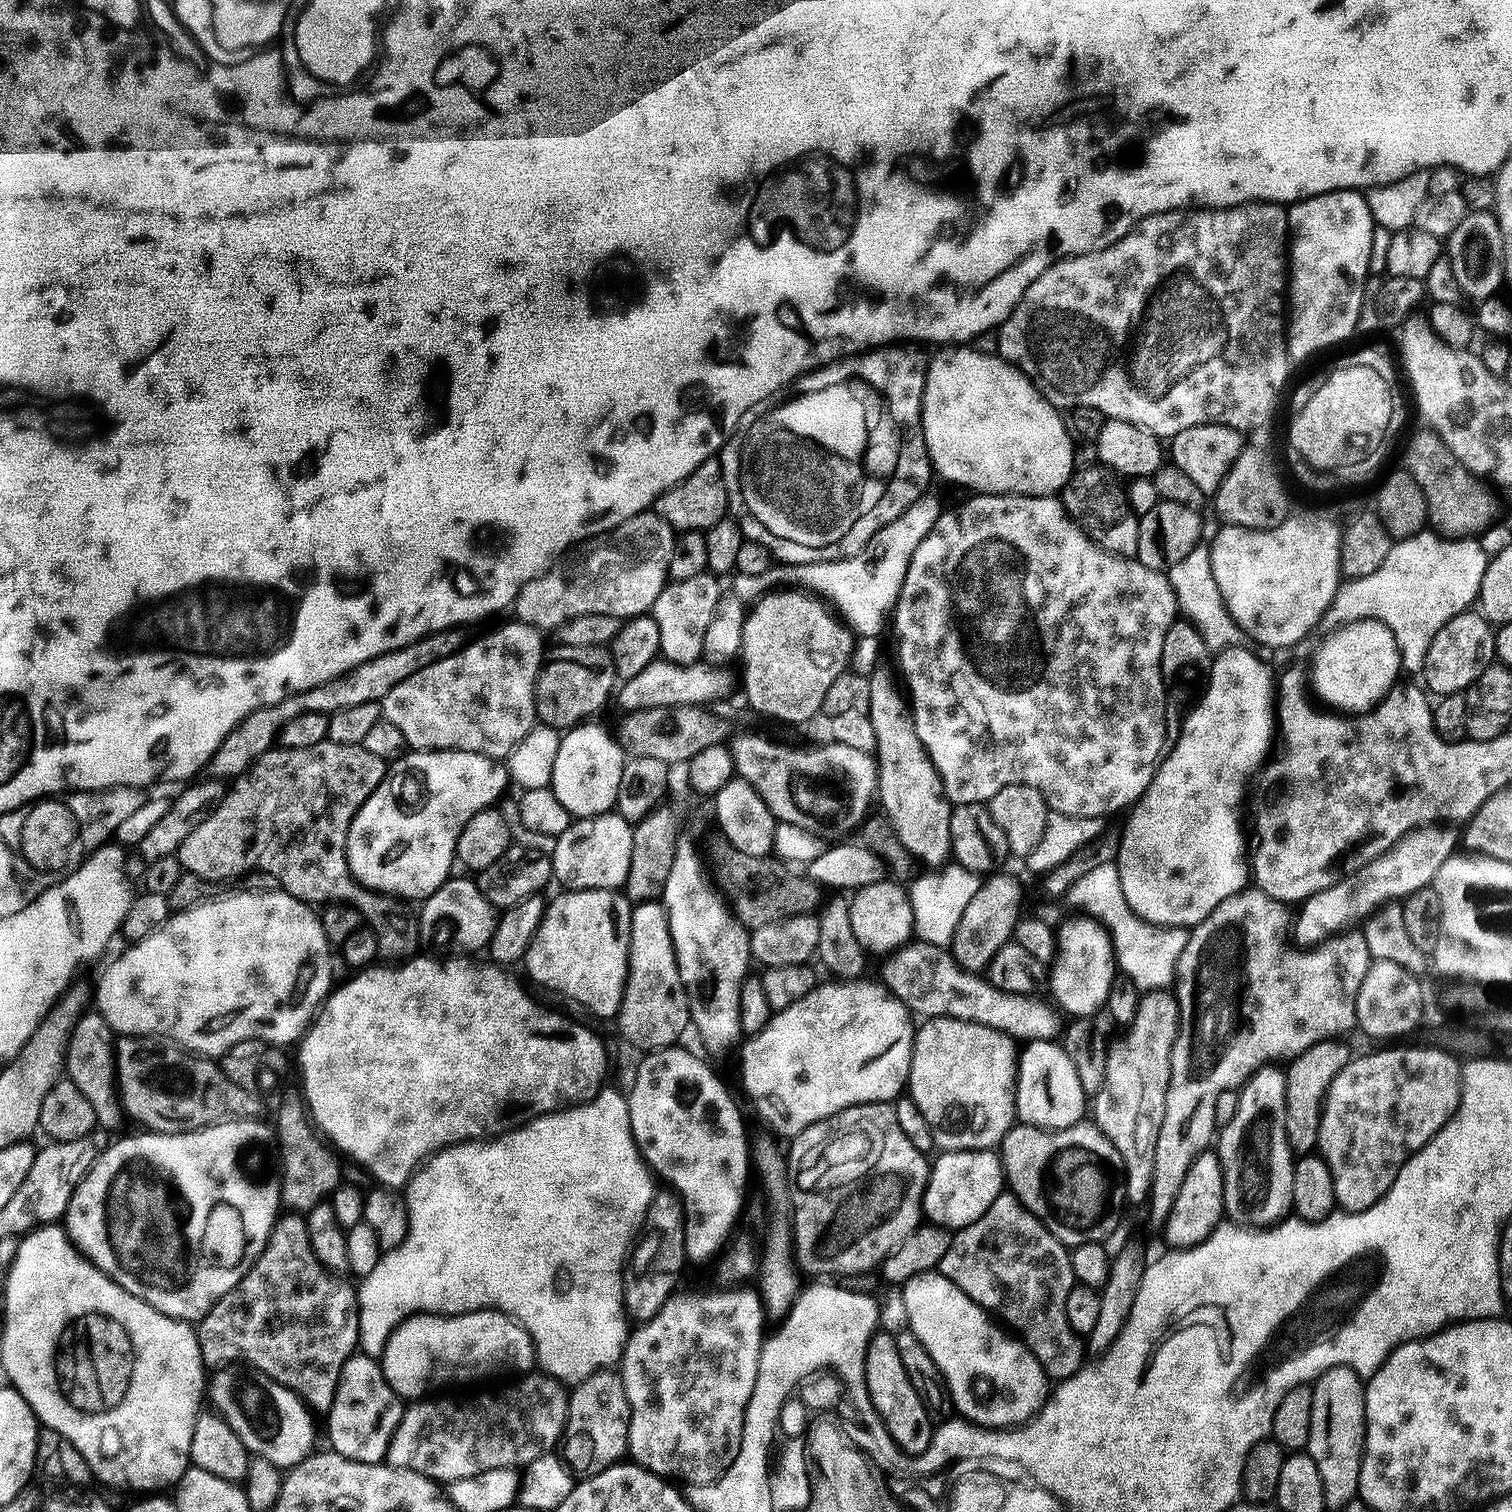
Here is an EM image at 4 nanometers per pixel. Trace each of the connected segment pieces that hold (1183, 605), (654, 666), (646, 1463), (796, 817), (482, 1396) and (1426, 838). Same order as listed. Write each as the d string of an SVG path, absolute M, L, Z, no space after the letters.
M1197 546L1182 558L1182 562L1174 562L1174 566L1166 573L1170 586L1176 595L1176 606L1179 615L1194 625L1209 653L1219 654L1225 648L1252 648L1251 640L1243 628L1234 622L1222 594L1218 590L1218 582L1214 582L1214 570L1210 562L1210 551L1207 547Z
M657 658L642 670L642 674L634 674L634 678L623 681L619 685L616 700L626 706L625 709L659 708L674 704L707 705L707 700L716 700L728 692L728 676L711 668L705 662L695 664L671 664L669 660Z
M720 1286L717 1292L683 1292L683 1290L677 1290L668 1297L663 1306L655 1312L648 1320L637 1323L635 1327L629 1331L628 1340L624 1344L624 1354L618 1361L618 1371L620 1377L624 1380L624 1389L626 1390L626 1398L630 1402L630 1410L632 1411L632 1417L630 1418L630 1434L628 1435L628 1452L631 1459L635 1463L642 1465L643 1468L649 1468L651 1472L656 1473L657 1476L665 1478L673 1478L677 1476L680 1480L689 1480L690 1483L696 1484L695 1486L708 1486L712 1481L719 1480L722 1473L724 1473L729 1466L734 1462L734 1458L738 1458L738 1450L740 1449L740 1443L742 1442L742 1426L744 1425L744 1411L746 1406L750 1402L750 1394L754 1390L754 1382L756 1381L756 1375L758 1374L758 1362L760 1361L760 1353L762 1349L762 1339L765 1337L764 1332L764 1320L766 1321L766 1313L763 1305L760 1302L759 1291L753 1290L752 1292L748 1286Z
M740 732L731 737L730 751L732 753L732 766L735 775L745 780L758 790L762 802L771 810L777 821L803 825L806 815L802 810L793 808L791 793L789 792L789 781L792 780L792 768L800 773L800 751L801 747L792 746L787 748L784 744L775 744L756 732Z
M540 1370L529 1371L517 1380L520 1380L517 1384L508 1384L497 1392L480 1392L465 1400L420 1398L409 1403L388 1443L386 1463L392 1468L414 1470L437 1482L451 1482L474 1478L474 1474L482 1474L486 1470L527 1466L544 1453L551 1453L564 1435L564 1424L568 1420L569 1389L556 1377Z
M1425 826L1423 828L1413 828L1412 831L1406 833L1405 836L1401 837L1399 841L1391 849L1389 849L1388 852L1384 852L1381 854L1380 857L1374 858L1372 861L1368 863L1361 863L1361 868L1357 870L1356 876L1352 876L1349 878L1349 880L1340 880L1337 879L1335 883L1333 883L1332 887L1328 888L1324 892L1319 892L1318 894L1312 896L1309 900L1303 901L1303 904L1299 907L1300 910L1300 917L1295 917L1294 920L1294 938L1296 941L1296 938L1298 941L1296 941L1299 945L1302 946L1314 946L1320 942L1320 940L1323 939L1324 931L1326 928L1332 928L1328 930L1340 930L1343 929L1348 922L1352 922L1354 920L1360 920L1363 921L1365 918L1368 918L1372 916L1373 913L1376 912L1378 908L1380 908L1381 905L1385 904L1388 901L1393 901L1395 898L1407 898L1412 895L1413 892L1417 892L1420 888L1426 888L1429 887L1435 881L1436 875L1438 874L1438 870L1440 867L1443 866L1443 864L1446 863L1446 861L1454 855L1454 853L1457 851L1458 848L1458 832L1455 832L1455 827L1452 826Z

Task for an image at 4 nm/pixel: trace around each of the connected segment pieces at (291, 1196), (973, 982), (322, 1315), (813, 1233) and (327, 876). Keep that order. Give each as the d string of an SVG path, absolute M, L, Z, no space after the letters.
M292 1104L281 1110L280 1117L274 1123L274 1140L278 1145L280 1198L287 1209L300 1214L307 1213L308 1209L321 1203L342 1182L341 1157L333 1151L329 1141L310 1119L309 1113L305 1112L298 1105Z
M917 939L901 944L887 959L882 977L884 987L917 1017L954 1016L959 1020L978 1022L1005 1032L1017 1042L1055 1041L1061 1035L1061 1013L1048 1000L1049 1005L1036 994L995 988L983 975L962 967L947 947Z
M300 1214L281 1215L272 1233L268 1236L266 1246L262 1250L262 1254L250 1266L248 1273L238 1282L238 1286L234 1286L234 1290L230 1290L226 1294L222 1294L222 1298L218 1298L218 1302L214 1302L214 1306L210 1306L210 1310L195 1325L196 1341L200 1347L200 1357L204 1359L205 1365L223 1366L229 1362L247 1362L258 1372L265 1372L266 1375L278 1381L282 1386L287 1388L299 1396L309 1409L316 1414L327 1414L332 1408L334 1402L334 1394L338 1386L338 1374L342 1370L342 1366L346 1362L346 1358L350 1358L356 1351L360 1342L358 1338L358 1326L360 1325L360 1305L358 1303L358 1292L355 1287L352 1288L343 1280L343 1275L337 1274L335 1271L329 1270L324 1263L317 1258L311 1246L311 1238L308 1233L308 1221Z
M888 1102L843 1108L809 1126L807 1135L812 1136L813 1144L800 1160L796 1189L790 1192L790 1231L799 1267L805 1273L825 1272L828 1278L856 1276L871 1268L879 1269L886 1257L902 1246L922 1223L929 1157L906 1138L902 1126L898 1126L896 1109Z
M326 739L318 742L318 746L302 746L301 748L273 746L268 751L263 752L257 760L253 760L252 765L241 776L235 777L227 785L224 796L220 799L219 804L205 816L204 821L198 827L190 830L190 834L186 834L186 839L183 840L182 846L178 846L178 850L174 855L179 858L180 865L184 867L184 871L190 874L198 874L198 878L203 880L219 882L219 880L228 880L231 876L240 876L243 872L265 872L266 875L273 876L280 883L277 885L283 891L290 893L294 898L303 900L309 906L317 906L316 904L324 906L329 902L350 904L353 908L357 908L360 911L363 923L374 930L374 934L378 938L379 959L384 962L403 962L415 957L417 955L416 947L422 943L417 917L414 915L414 912L408 909L411 907L405 901L395 896L386 896L382 892L374 892L372 889L364 887L364 885L359 884L352 877L352 871L348 869L348 831L350 830L350 822L354 818L354 814L358 814L358 810L366 802L366 798L370 798L370 794L374 794L376 787L384 781L385 775L386 762L382 758L370 754L370 750L366 750L363 744L343 744L342 742Z

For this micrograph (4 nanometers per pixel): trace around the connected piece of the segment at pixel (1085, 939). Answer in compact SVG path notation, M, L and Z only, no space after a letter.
M1074 914L1069 920L1064 920L1055 929L1056 950L1048 972L1048 990L1051 990L1053 1001L1067 1014L1074 1018L1090 1018L1094 1012L1107 1005L1109 990L1116 979L1118 966L1116 954L1112 950L1112 937L1099 919L1093 919L1088 914Z

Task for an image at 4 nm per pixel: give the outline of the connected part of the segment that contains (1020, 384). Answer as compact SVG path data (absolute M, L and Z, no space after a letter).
M944 346L928 360L928 369L924 375L924 393L920 407L920 429L924 432L924 445L928 447L928 457L932 459L932 466L937 477L949 480L952 484L961 484L964 488L972 488L973 493L990 496L1050 496L1059 493L1064 484L1072 477L1072 454L1074 441L1069 436L1064 425L1063 415L1039 388L1033 384L1032 379L1013 364L1008 363L1003 356L993 354L991 351L981 350L976 346Z

